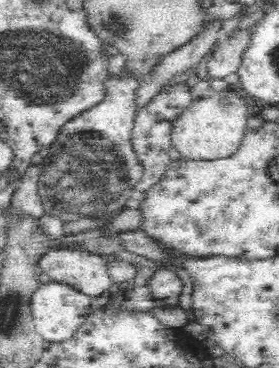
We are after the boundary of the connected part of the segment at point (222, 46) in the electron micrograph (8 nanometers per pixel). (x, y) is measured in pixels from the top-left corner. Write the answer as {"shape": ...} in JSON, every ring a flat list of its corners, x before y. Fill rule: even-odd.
{"shape":[[257,22,248,29,240,29,230,39,221,38,207,60,205,73,209,74,210,79,224,79,230,73,238,71,243,51,250,47,250,41,252,41,251,29,256,24]]}

